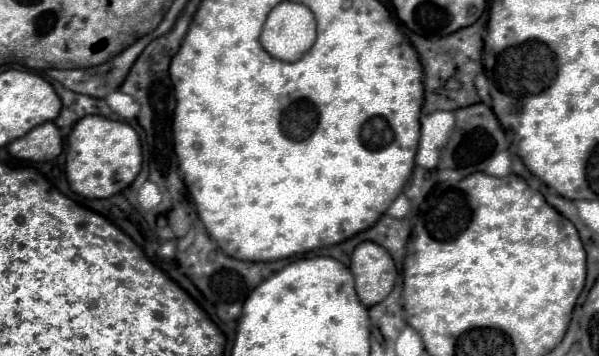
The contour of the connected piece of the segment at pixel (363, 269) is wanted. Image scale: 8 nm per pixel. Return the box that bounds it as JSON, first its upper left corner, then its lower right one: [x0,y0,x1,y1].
[351,242,395,308]

